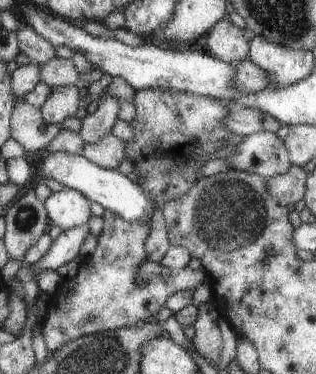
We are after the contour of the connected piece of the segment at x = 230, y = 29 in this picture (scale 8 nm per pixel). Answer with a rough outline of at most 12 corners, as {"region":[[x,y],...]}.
{"region":[[231,21],[208,34],[214,58],[231,65],[248,59],[250,43]]}

